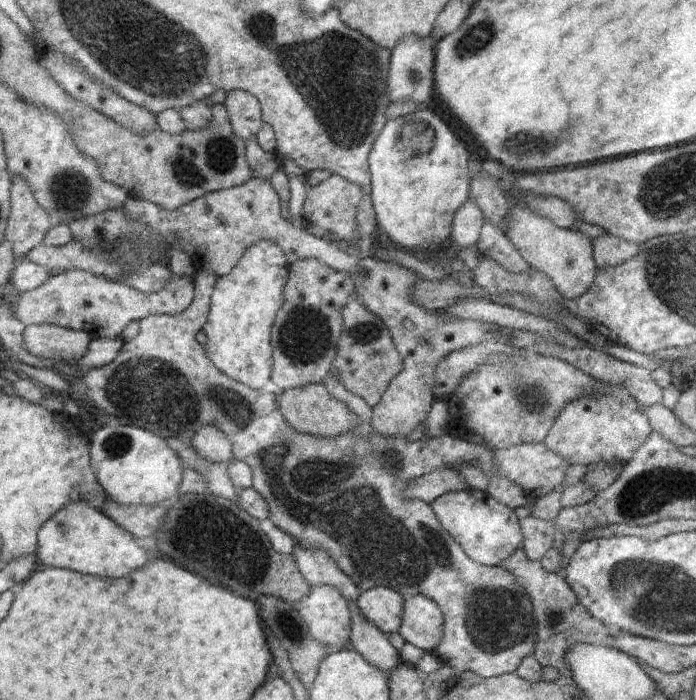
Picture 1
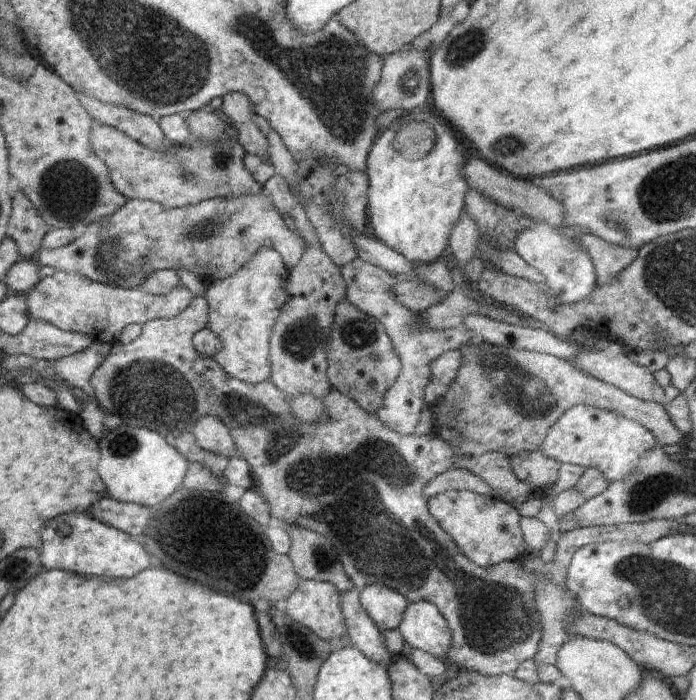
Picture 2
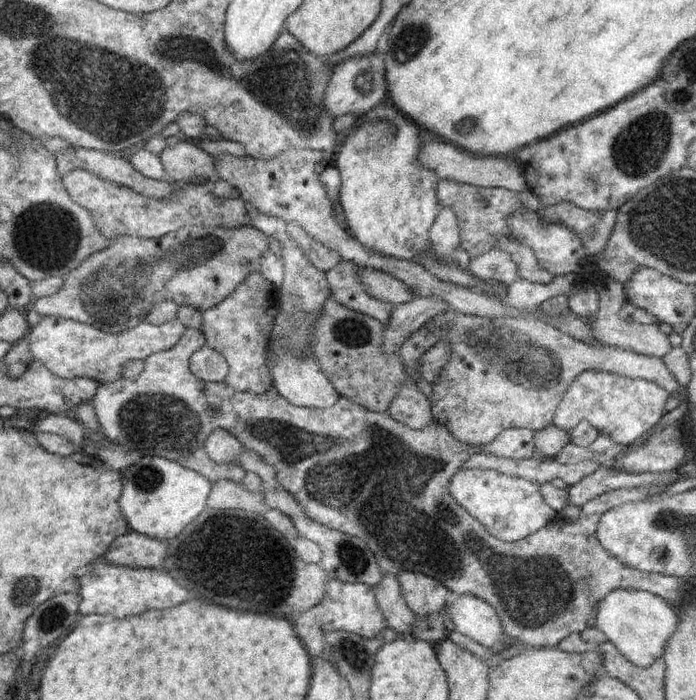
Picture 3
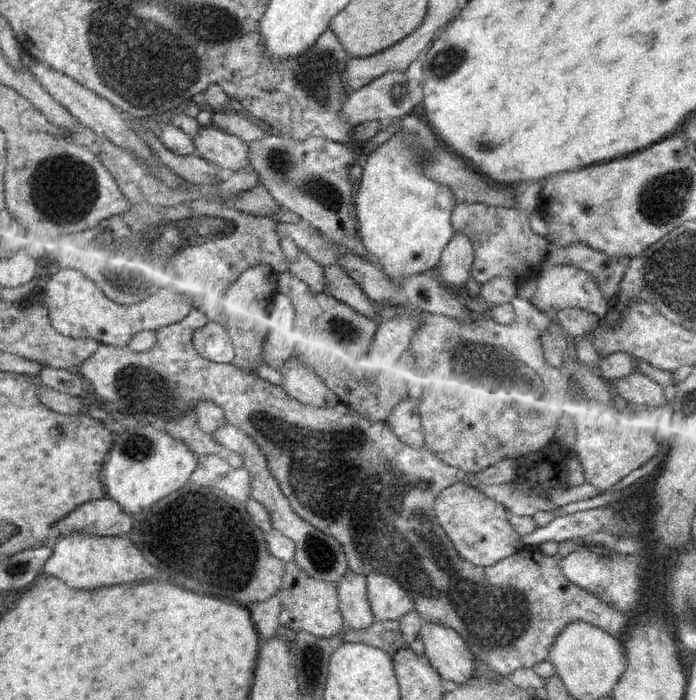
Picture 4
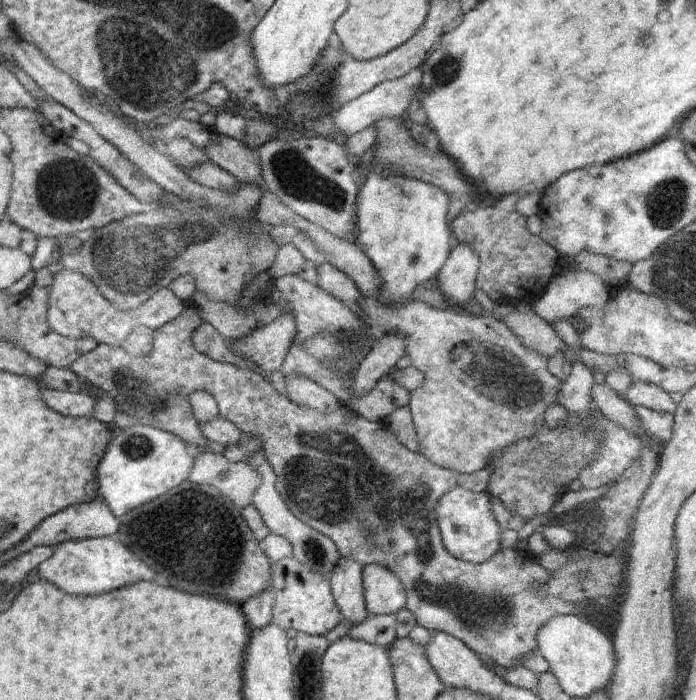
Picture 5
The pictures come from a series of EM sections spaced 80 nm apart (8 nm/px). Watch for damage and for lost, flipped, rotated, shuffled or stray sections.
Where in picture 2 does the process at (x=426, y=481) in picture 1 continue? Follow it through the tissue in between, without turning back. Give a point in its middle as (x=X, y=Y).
(x=458, y=479)

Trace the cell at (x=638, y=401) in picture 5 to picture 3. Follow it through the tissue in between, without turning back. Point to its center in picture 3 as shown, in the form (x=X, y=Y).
(x=649, y=340)

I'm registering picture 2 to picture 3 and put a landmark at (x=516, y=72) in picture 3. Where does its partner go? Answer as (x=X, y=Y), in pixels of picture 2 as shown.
(x=557, y=102)

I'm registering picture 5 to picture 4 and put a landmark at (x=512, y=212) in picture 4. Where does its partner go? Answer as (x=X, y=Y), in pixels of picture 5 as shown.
(x=516, y=213)

